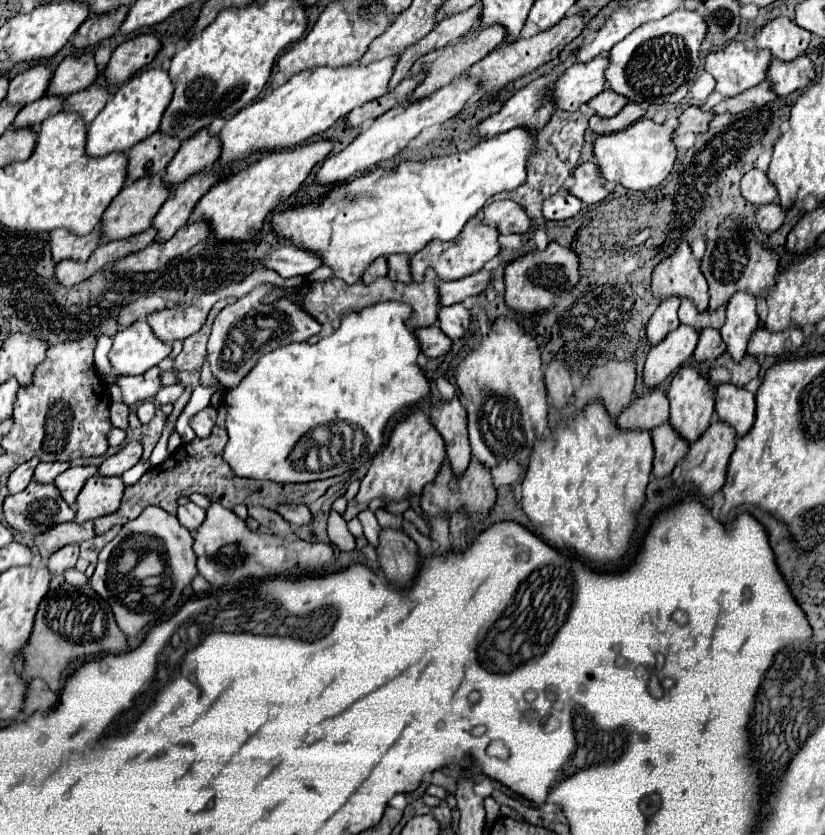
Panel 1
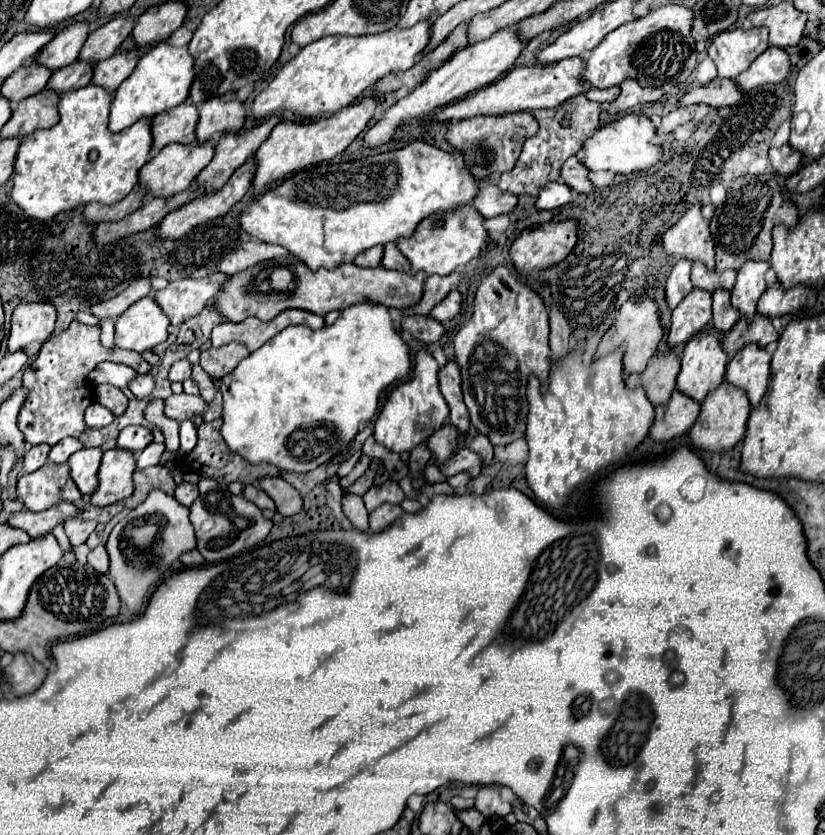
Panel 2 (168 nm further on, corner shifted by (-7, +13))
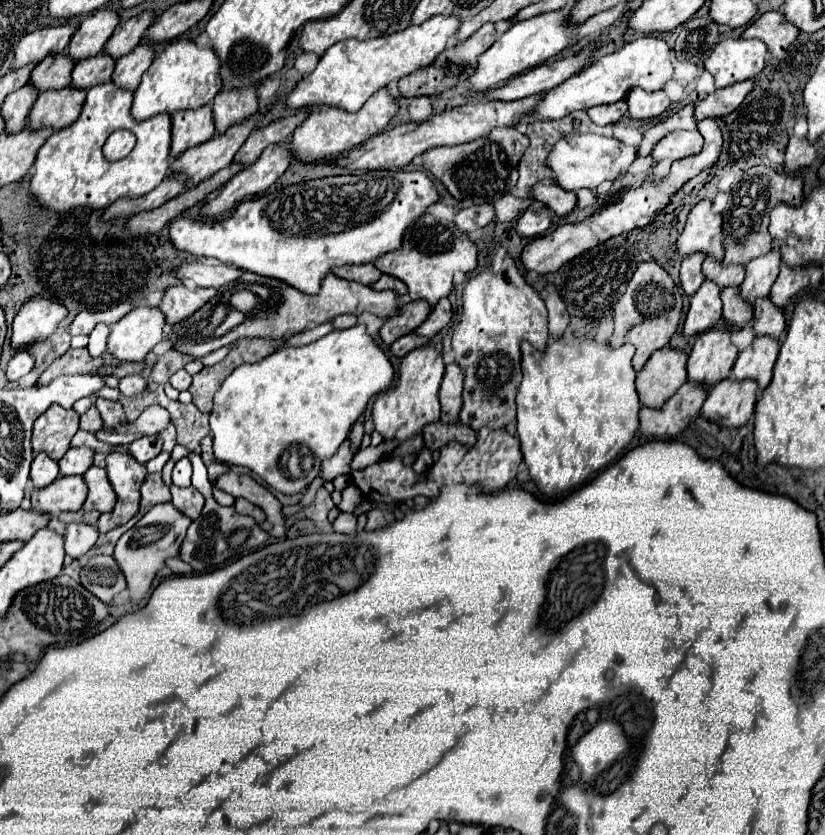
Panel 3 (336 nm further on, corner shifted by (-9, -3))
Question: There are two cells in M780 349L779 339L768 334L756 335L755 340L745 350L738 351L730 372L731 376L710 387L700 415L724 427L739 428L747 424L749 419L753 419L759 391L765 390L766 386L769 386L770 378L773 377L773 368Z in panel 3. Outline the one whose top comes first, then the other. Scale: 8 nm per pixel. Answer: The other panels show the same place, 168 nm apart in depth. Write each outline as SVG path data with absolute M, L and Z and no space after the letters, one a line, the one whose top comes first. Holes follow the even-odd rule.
M768 334L756 335L745 350L738 351L730 375L739 381L756 380L760 391L765 390L773 377L773 368L780 349L779 339Z
M732 376L727 377L710 387L708 396L700 410L700 415L712 420L717 425L724 425L724 427L739 428L744 426L749 419L753 419L759 391L760 388L756 380L746 379L739 381Z

